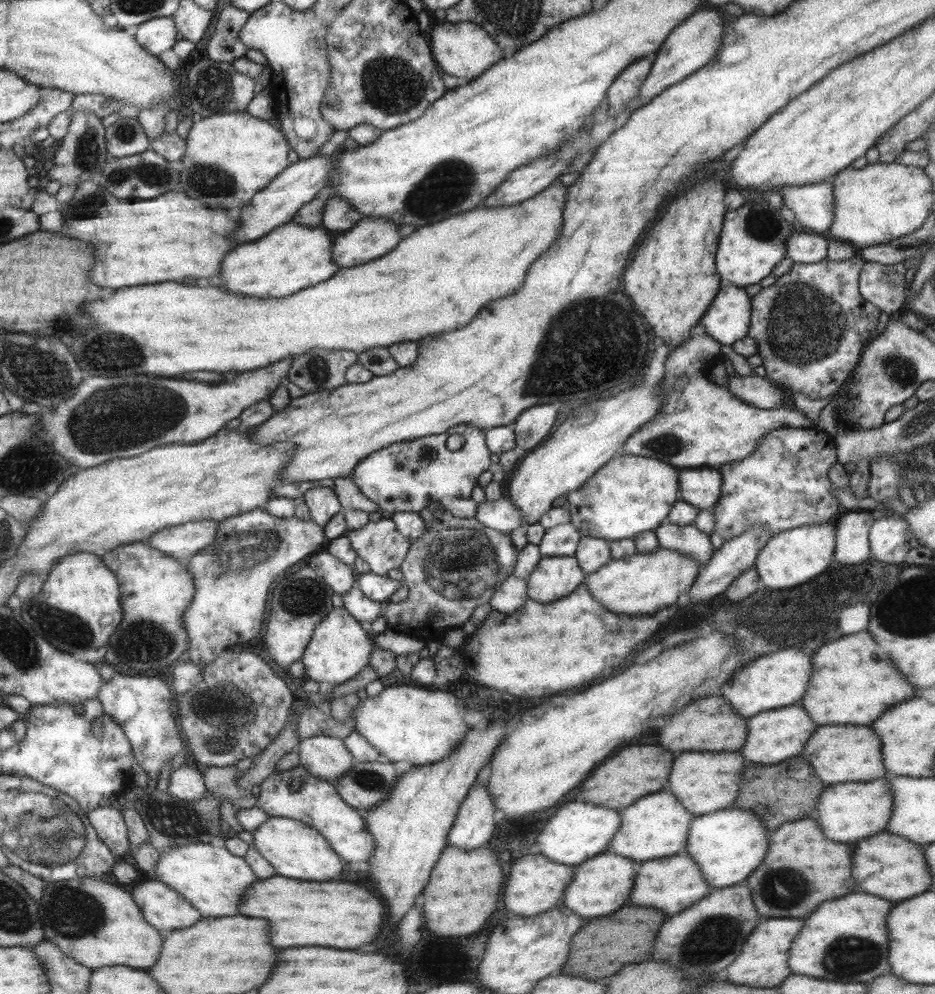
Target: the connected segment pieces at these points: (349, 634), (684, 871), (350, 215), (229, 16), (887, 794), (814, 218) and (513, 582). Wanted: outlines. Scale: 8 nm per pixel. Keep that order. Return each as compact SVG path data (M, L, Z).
M333 607L333 610L317 623L310 643L300 658L307 678L319 684L328 683L334 686L357 676L365 668L373 650L373 643L371 634L365 632L359 623L343 607Z
M682 851L668 857L654 858L637 864L631 902L637 906L655 907L667 916L699 902L711 887L707 884L699 865Z
M332 196L325 201L320 223L330 232L337 234L350 229L362 216L347 201Z
M233 5L219 14L215 34L207 45L209 59L221 63L235 63L245 58L248 51L247 44L242 42L240 34L249 17L249 12Z
M889 776L870 781L843 782L831 784L819 796L816 810L817 822L823 834L835 842L859 842L861 838L873 836L886 828L892 811L892 792L887 786Z
M825 181L783 185L779 190L783 205L809 232L826 235L834 215L832 186Z
M511 574L489 599L490 608L501 614L511 614L524 606L527 582Z

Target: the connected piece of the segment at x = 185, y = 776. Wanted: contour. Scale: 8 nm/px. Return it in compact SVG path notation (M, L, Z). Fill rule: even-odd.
M180 768L172 771L168 792L183 800L203 800L208 794L204 774L195 768Z

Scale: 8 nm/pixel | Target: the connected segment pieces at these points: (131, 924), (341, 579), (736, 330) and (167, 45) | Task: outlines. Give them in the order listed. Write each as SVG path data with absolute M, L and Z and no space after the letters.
M97 877L49 884L38 901L47 939L92 969L132 966L147 971L161 958L165 936L146 919L132 892Z
M327 552L311 555L306 564L321 576L335 594L343 595L355 584L355 571Z
M720 279L715 298L698 322L715 342L730 345L746 336L750 312L750 296L744 288Z
M162 16L141 24L135 36L147 52L159 56L174 49L179 40L179 30L174 17Z

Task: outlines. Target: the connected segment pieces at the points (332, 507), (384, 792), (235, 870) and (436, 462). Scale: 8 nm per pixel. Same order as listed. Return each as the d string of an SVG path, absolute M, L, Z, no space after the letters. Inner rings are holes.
M317 486L303 493L301 498L309 512L310 520L319 527L325 527L329 520L341 511L332 488Z
M354 761L352 768L333 783L343 802L365 818L372 808L388 798L397 779L391 762Z
M193 843L161 852L161 858L153 877L166 882L181 893L205 917L237 916L239 902L247 886L257 878L248 865L246 857L233 854L226 846L218 847L207 843Z
M458 424L441 434L397 442L368 454L353 467L350 477L363 496L373 501L381 513L425 514L431 502L439 502L440 498L469 498L471 489L476 486L477 477L489 469L491 453L484 441L484 429ZM451 434L461 434L463 437L464 442L460 449L449 451L445 447L445 439ZM403 494L406 498L401 497Z

